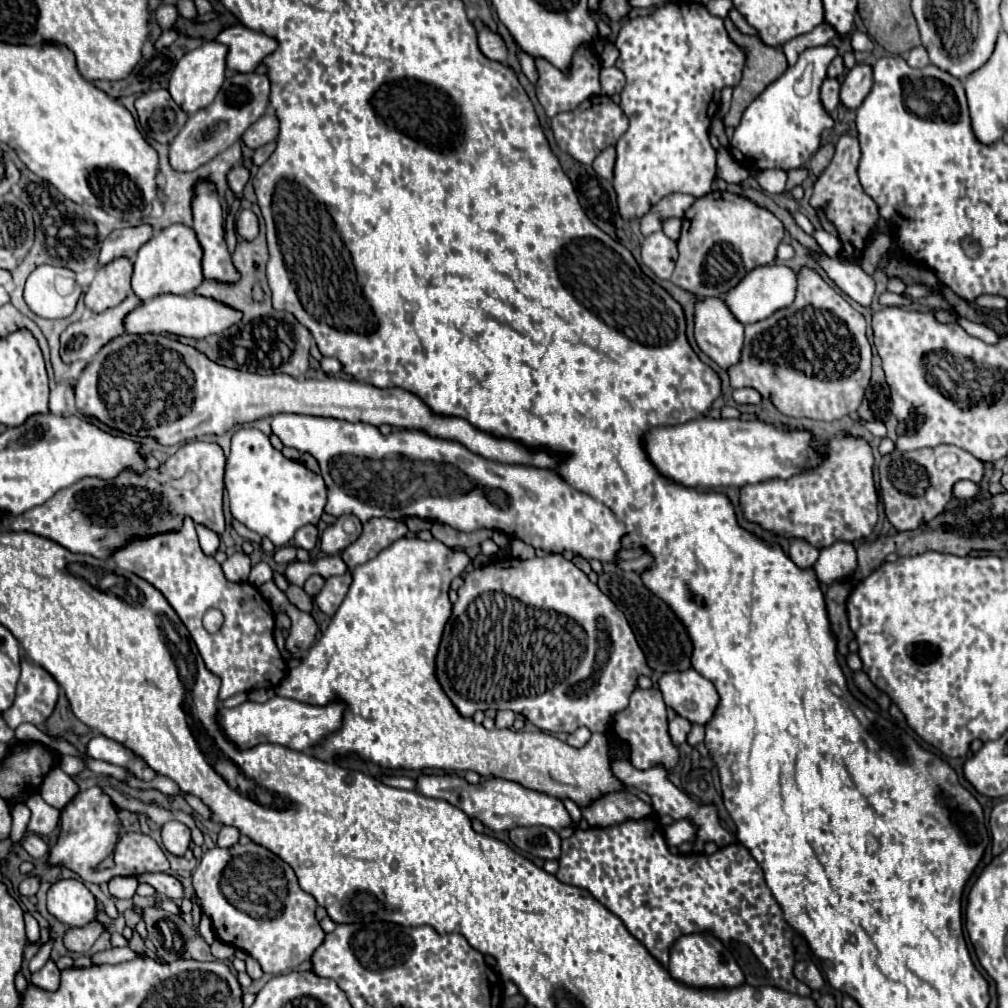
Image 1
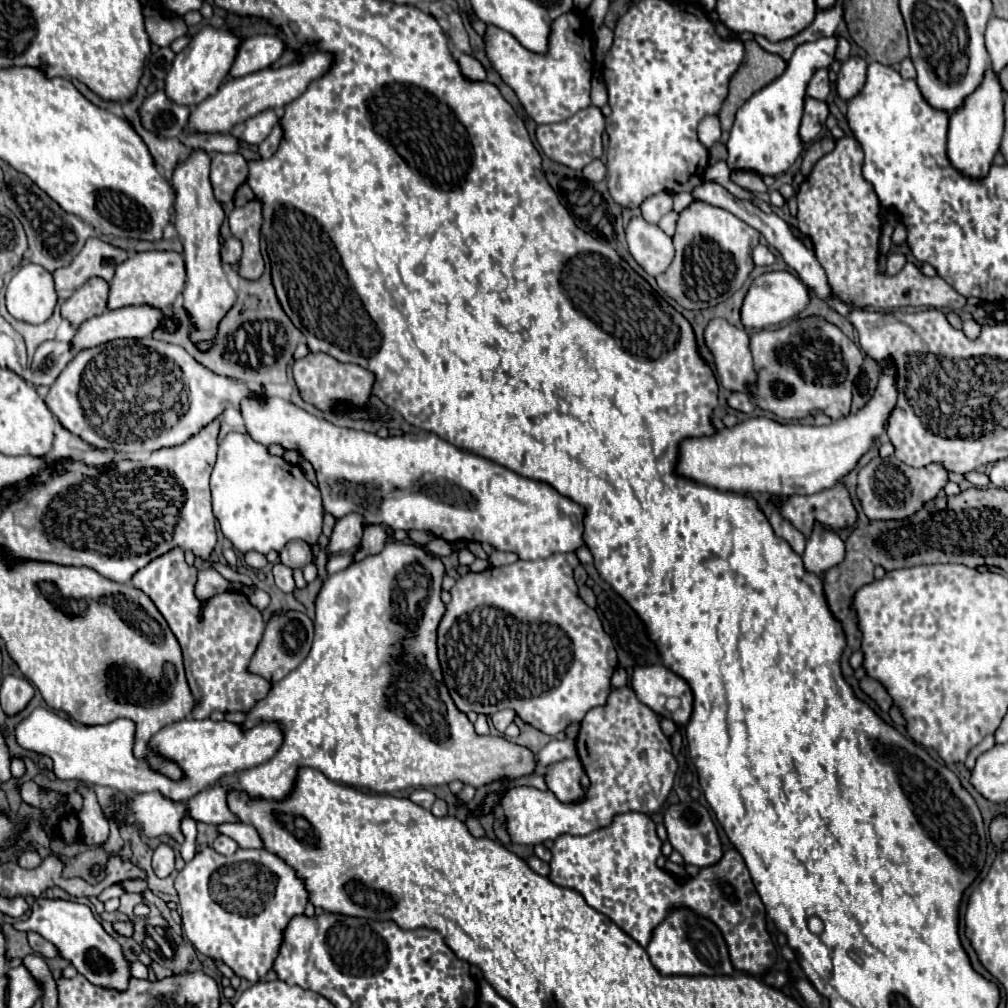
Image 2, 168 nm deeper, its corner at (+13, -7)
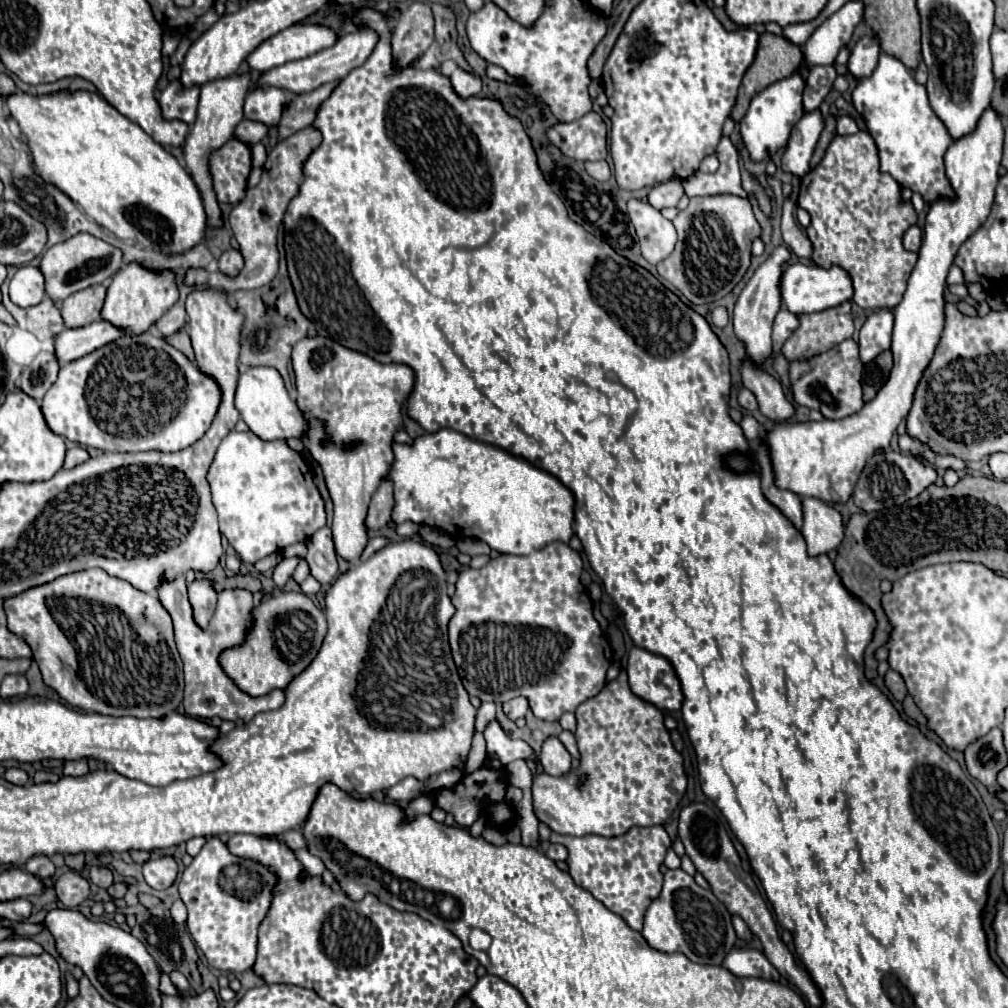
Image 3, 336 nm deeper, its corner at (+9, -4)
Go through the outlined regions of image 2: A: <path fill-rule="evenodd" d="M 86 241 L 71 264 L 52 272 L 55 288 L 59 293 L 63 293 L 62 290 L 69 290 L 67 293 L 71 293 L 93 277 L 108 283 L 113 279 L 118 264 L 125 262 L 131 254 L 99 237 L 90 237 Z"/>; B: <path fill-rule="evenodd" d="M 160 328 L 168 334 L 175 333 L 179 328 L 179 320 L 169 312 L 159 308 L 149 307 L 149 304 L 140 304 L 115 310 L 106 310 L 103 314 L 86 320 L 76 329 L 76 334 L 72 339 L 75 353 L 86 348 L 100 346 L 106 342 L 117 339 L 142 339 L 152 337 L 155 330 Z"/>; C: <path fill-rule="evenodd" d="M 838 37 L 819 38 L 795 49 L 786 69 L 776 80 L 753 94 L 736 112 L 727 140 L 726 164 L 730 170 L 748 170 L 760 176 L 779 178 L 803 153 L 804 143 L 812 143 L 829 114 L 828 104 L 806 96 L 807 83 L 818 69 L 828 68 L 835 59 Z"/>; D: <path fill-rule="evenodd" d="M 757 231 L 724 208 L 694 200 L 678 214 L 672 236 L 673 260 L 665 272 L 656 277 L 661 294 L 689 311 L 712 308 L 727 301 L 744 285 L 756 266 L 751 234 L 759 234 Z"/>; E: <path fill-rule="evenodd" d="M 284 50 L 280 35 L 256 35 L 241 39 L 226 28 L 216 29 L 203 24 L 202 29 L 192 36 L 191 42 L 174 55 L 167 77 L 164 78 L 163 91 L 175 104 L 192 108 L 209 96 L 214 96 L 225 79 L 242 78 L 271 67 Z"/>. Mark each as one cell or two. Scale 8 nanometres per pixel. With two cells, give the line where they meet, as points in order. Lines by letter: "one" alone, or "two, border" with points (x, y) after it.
A: one
B: one
C: two, border (806, 96), (803, 102), (803, 112), (798, 129), (800, 140), (803, 143)
D: one
E: two, border (242, 39), (228, 69), (227, 74), (229, 76)

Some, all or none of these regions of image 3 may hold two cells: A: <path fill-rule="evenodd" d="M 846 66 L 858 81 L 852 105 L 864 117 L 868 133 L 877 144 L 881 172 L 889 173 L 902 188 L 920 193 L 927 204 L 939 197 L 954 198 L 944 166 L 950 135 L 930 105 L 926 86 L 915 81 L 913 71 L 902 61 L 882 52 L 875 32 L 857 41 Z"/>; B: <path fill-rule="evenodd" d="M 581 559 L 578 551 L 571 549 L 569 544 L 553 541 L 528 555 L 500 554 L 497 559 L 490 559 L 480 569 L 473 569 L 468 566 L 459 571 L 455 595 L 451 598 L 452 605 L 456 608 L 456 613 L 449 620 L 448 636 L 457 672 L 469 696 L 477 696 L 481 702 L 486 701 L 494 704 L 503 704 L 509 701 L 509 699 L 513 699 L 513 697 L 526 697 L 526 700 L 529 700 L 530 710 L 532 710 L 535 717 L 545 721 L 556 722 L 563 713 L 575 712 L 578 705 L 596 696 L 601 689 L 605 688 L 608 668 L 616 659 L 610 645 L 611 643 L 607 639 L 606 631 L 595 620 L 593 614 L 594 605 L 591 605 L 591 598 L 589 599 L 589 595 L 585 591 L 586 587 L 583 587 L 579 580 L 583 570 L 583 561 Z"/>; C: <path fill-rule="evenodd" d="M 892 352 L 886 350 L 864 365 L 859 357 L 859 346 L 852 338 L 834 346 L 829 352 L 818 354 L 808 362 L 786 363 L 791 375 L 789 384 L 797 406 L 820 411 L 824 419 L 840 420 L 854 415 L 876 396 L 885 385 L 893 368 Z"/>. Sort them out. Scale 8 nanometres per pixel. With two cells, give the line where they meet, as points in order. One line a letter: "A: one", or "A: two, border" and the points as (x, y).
A: two, border (881, 51), (876, 67), (872, 72), (857, 80)
B: one
C: two, border (864, 366), (861, 373), (861, 385), (863, 398), (866, 401)

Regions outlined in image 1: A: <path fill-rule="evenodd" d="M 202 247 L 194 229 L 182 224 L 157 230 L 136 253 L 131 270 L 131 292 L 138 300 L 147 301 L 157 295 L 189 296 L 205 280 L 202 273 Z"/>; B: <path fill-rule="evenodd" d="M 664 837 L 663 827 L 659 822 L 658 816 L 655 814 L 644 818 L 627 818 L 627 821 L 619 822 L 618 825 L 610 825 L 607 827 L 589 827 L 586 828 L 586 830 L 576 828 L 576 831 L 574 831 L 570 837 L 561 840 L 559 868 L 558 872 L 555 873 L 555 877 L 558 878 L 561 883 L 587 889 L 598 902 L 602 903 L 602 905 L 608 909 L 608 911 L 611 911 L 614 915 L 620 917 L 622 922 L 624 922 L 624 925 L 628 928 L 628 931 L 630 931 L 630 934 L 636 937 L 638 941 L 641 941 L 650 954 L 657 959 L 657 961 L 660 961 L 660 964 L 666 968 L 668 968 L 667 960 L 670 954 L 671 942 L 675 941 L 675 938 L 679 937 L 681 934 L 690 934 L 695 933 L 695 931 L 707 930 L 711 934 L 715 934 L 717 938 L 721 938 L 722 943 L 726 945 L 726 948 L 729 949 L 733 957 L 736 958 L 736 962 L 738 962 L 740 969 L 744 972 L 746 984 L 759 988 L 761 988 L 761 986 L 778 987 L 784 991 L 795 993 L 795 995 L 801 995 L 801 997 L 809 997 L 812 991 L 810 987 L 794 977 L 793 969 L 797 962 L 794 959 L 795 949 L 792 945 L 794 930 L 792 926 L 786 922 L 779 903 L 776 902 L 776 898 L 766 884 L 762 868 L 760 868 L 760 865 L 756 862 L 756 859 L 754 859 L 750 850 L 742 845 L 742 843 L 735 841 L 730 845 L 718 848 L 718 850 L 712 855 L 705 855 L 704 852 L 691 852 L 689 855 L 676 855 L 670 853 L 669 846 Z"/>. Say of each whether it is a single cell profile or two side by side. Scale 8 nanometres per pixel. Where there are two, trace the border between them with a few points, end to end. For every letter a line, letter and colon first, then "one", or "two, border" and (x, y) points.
A: one
B: one

